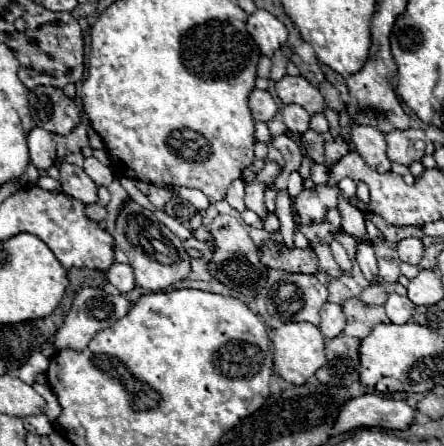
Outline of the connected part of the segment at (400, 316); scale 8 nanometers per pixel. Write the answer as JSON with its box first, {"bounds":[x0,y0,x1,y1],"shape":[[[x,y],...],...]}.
{"bounds":[385,293,415,325],"shape":[[[393,293],[393,295],[389,295],[389,299],[387,299],[387,303],[385,303],[385,309],[387,309],[387,317],[389,317],[393,323],[403,325],[403,323],[411,321],[415,305],[413,305],[407,297],[401,297],[401,295]]]}

